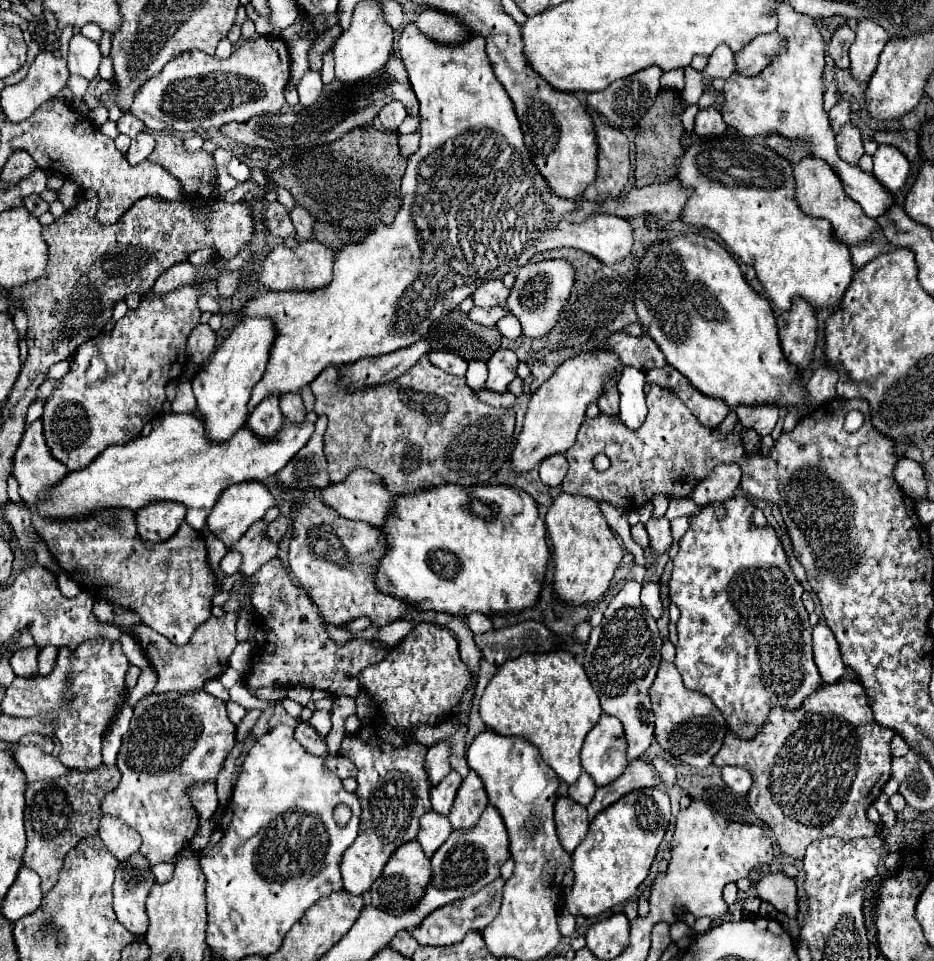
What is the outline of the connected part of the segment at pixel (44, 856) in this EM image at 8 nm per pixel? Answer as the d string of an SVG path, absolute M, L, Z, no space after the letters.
M100 765L86 773L70 771L64 777L44 779L28 783L24 827L28 835L28 847L24 851L24 865L34 869L42 879L42 891L48 891L58 881L58 871L70 849L76 847L84 837L98 833L100 823L100 801L120 781L116 765Z

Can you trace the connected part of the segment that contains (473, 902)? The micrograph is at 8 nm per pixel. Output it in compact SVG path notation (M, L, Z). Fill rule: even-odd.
M496 879L492 881L488 887L482 887L478 893L466 897L466 899L460 899L460 901L454 901L450 905L444 905L440 909L436 909L436 913L430 913L422 925L418 925L416 929L412 929L410 933L416 937L416 941L420 945L452 945L452 943L460 943L464 939L466 933L470 931L484 931L498 915L500 911L500 905L502 905L502 893L504 893L504 885L506 881L504 879Z

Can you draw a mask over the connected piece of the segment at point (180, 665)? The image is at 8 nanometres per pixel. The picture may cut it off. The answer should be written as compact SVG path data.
M232 611L224 613L224 617L210 617L208 621L204 621L202 625L196 627L192 639L182 647L172 645L166 637L158 635L156 631L148 629L146 625L134 627L132 629L134 639L144 647L150 663L156 665L158 683L156 683L154 693L158 695L158 693L166 693L166 691L180 691L180 693L196 691L196 689L202 689L204 681L220 677L228 667L228 657L232 655L232 651L238 645L236 635L234 635L236 621L238 621L238 615Z

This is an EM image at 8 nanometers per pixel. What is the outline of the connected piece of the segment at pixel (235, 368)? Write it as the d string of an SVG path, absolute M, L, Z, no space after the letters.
M244 317L234 325L230 335L216 349L210 363L192 377L192 389L198 401L198 411L202 413L208 437L212 441L226 441L238 427L246 423L246 405L250 399L250 391L266 371L274 341L276 325L272 317Z

